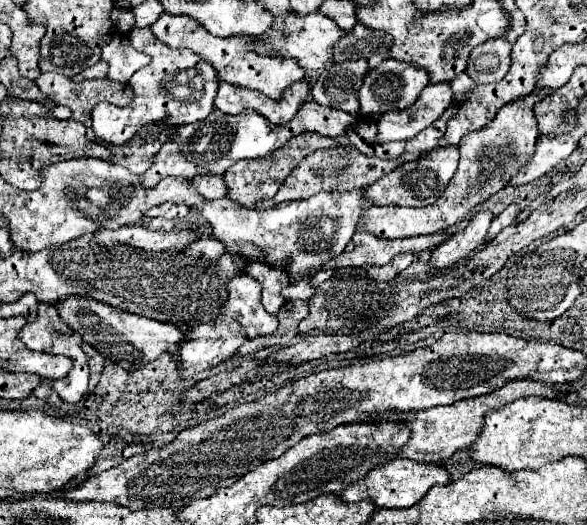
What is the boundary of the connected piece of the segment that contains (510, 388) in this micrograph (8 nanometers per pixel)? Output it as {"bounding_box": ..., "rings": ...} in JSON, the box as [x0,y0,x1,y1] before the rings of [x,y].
{"bounding_box":[399,380,563,462],"rings":[[[513,380],[513,382],[505,384],[503,388],[491,392],[491,394],[485,394],[485,396],[459,400],[451,406],[437,406],[437,408],[429,408],[429,410],[421,410],[421,412],[411,412],[411,416],[405,422],[411,428],[411,440],[403,446],[403,450],[399,452],[399,458],[443,462],[443,460],[451,458],[455,452],[467,450],[477,440],[477,434],[481,434],[483,418],[487,412],[503,408],[505,404],[519,400],[519,398],[527,398],[527,396],[563,398],[557,384],[541,384],[535,380],[517,380],[517,382]]]}

